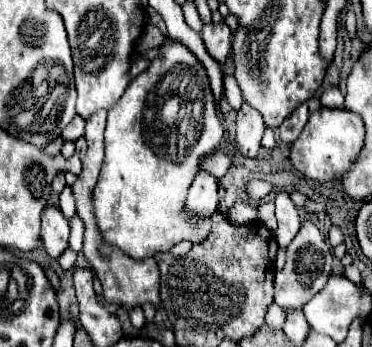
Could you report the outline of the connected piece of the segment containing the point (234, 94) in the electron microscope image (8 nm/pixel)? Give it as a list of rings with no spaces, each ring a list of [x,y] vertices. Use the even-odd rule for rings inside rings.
[[[223,73],[223,85],[224,85],[224,95],[226,96],[230,106],[236,111],[241,108],[243,103],[241,90],[233,75]]]

